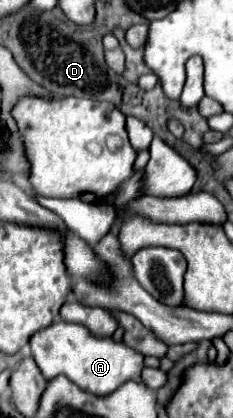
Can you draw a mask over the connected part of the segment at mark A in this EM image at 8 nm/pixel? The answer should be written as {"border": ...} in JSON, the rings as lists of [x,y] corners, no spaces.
{"border":[[[66,321],[52,323],[50,327],[36,331],[30,337],[30,347],[32,347],[32,357],[36,359],[36,365],[40,367],[46,379],[52,379],[56,375],[66,375],[82,389],[98,395],[112,393],[124,381],[130,379],[140,381],[140,371],[144,367],[142,353],[128,349],[124,343],[112,341],[112,337],[108,339],[92,337],[92,333],[84,329],[84,325],[72,325]]]}

